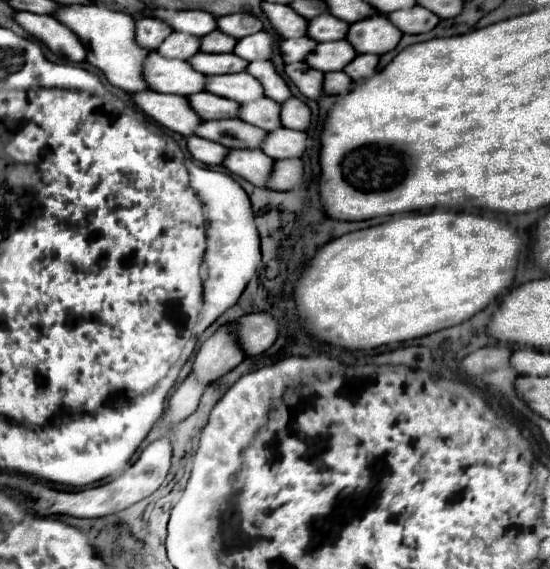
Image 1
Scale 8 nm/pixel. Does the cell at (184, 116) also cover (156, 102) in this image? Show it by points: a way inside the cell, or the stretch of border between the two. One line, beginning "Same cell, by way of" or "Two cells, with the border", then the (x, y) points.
Same cell, by way of (170, 108)

